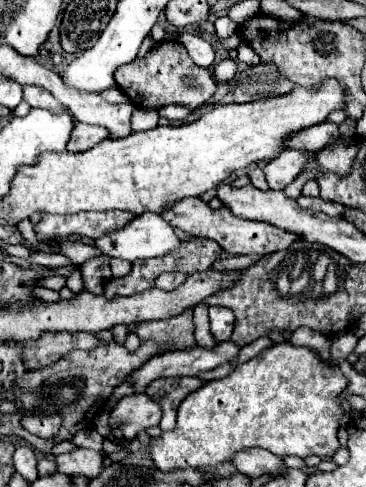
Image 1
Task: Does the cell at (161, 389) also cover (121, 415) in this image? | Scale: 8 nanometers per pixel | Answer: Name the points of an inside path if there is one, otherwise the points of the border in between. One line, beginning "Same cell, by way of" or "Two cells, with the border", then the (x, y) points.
Two cells, with the border (146, 393), (161, 408), (162, 417), (159, 426)

